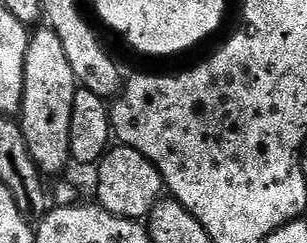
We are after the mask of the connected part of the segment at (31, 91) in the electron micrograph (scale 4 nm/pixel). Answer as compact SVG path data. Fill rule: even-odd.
M48 26L38 27L29 37L27 58L25 59L25 77L23 78L23 102L19 113L19 123L23 130L23 138L27 138L27 150L31 150L31 158L37 168L46 177L57 178L65 167L70 167L71 157L71 102L75 102L75 94L79 87L75 74L71 70L71 62L67 62L67 53L59 43L59 34L55 34Z

